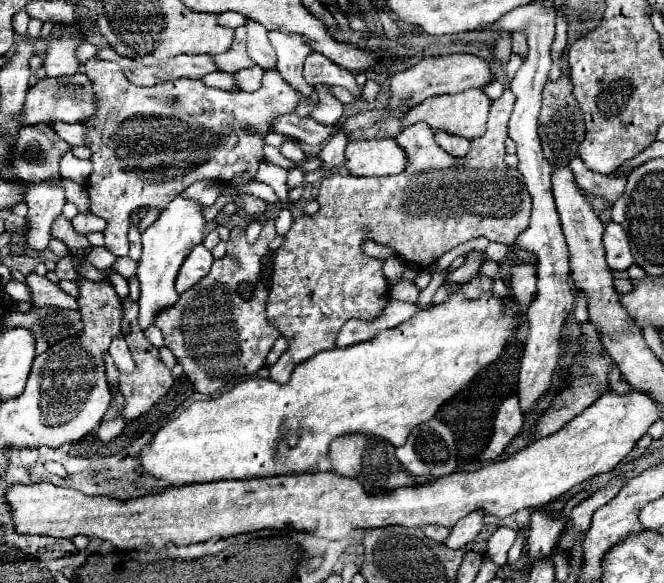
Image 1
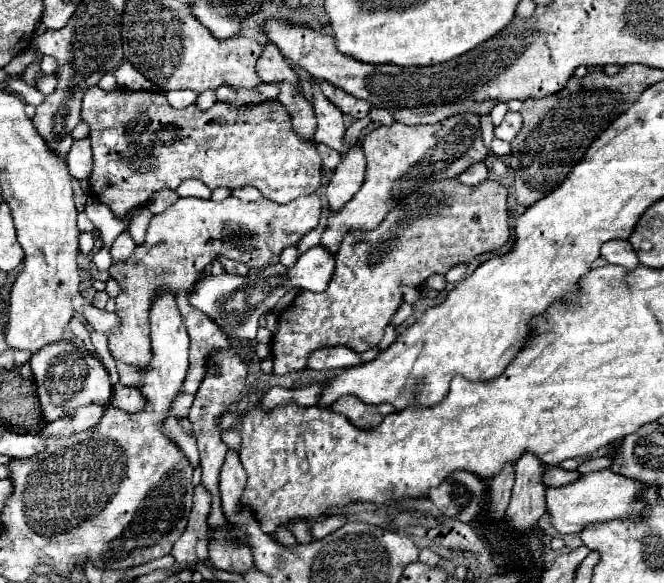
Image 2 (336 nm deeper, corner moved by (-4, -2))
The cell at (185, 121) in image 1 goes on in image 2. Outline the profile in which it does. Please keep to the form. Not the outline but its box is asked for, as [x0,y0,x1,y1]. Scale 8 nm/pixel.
[81,87,321,219]

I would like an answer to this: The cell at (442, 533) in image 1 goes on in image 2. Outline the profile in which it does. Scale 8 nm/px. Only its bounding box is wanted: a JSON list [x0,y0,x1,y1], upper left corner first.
[419,547,441,567]

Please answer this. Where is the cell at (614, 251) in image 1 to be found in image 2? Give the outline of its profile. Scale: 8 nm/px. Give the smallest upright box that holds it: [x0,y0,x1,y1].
[601,241,639,271]

